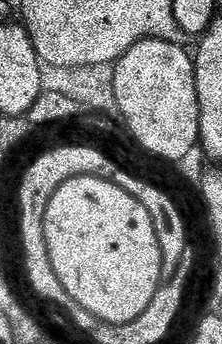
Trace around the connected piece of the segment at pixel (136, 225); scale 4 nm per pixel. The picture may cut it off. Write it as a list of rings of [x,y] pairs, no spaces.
[[[97,176],[70,178],[70,182],[58,186],[54,198],[50,198],[50,206],[46,206],[44,233],[50,266],[54,266],[58,282],[66,286],[66,294],[70,294],[82,310],[90,310],[90,314],[99,318],[101,325],[122,326],[134,322],[134,318],[154,302],[154,294],[166,276],[164,254],[158,234],[154,234],[154,222],[150,222],[150,214],[146,214],[146,206],[126,194],[122,186],[114,186],[114,182]]]

